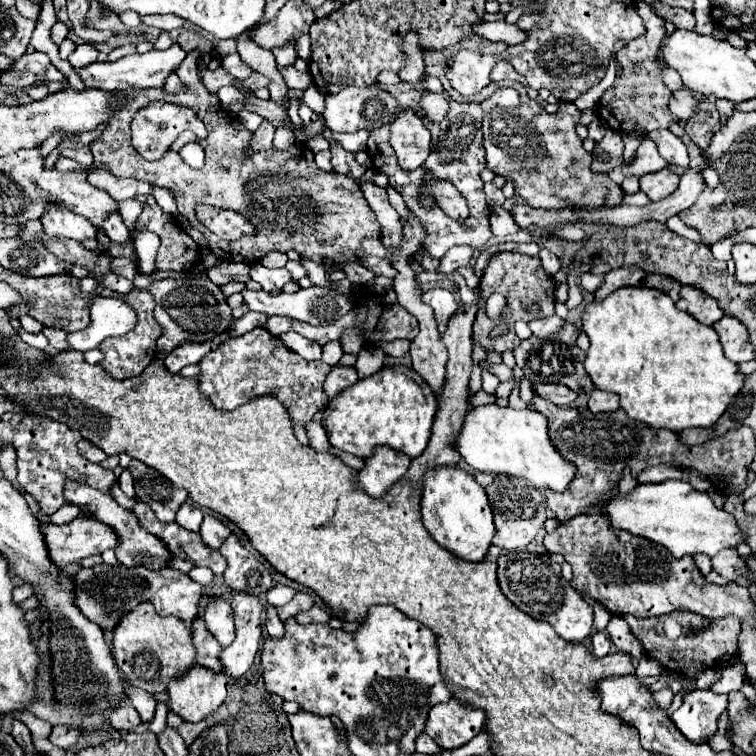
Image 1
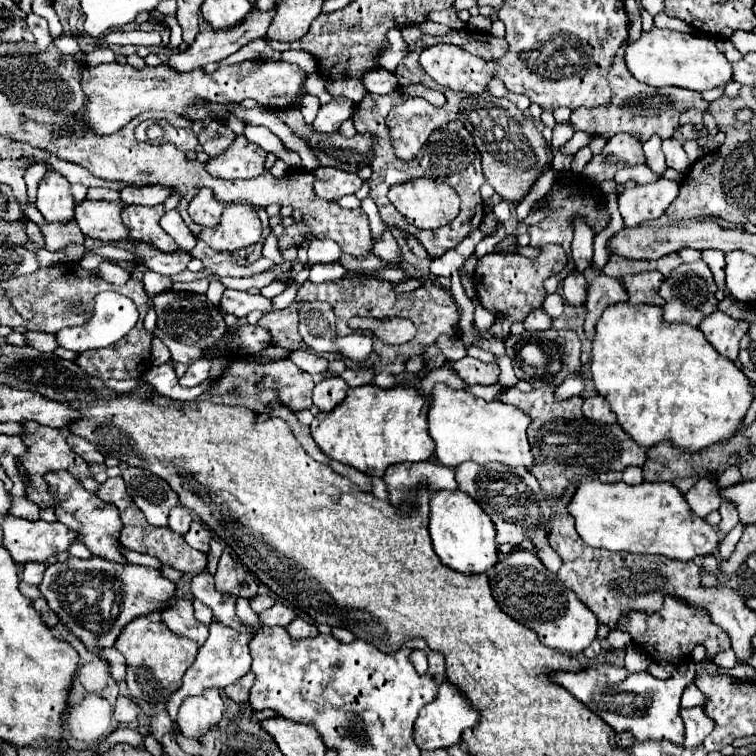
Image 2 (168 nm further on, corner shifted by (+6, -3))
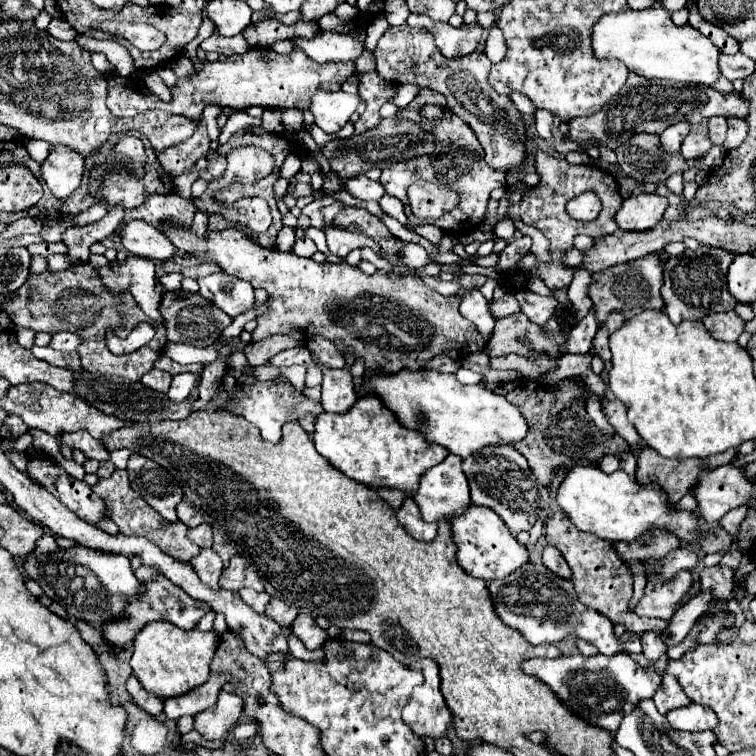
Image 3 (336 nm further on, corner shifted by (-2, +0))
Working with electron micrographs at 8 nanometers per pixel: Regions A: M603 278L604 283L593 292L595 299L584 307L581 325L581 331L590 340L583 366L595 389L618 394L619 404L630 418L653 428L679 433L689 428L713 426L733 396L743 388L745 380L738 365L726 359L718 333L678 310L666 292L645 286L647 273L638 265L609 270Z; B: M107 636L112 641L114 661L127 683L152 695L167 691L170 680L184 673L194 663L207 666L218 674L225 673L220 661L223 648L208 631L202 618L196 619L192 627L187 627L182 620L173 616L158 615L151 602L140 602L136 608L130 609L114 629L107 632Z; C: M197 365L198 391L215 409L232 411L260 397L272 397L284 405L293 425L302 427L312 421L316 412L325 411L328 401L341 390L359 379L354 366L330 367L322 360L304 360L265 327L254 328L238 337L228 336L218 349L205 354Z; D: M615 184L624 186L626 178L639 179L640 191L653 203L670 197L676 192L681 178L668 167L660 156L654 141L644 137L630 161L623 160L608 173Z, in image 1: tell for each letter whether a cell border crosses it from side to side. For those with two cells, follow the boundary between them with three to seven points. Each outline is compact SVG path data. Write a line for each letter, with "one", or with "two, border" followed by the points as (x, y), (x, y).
A: two, border (644, 285), (622, 286), (601, 299), (595, 299)
B: two, border (191, 627), (191, 641), (193, 643), (195, 662)
C: two, border (331, 367), (322, 385), (329, 400)
D: two, border (667, 165), (655, 171), (645, 173), (639, 179)

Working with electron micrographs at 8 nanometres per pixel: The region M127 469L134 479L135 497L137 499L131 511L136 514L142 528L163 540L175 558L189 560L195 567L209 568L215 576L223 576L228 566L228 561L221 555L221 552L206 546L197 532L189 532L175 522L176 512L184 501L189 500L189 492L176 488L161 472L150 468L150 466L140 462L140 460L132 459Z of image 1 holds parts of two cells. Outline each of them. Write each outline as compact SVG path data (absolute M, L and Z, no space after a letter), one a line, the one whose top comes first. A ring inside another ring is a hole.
M132 459L127 469L134 479L137 501L146 503L160 522L175 521L176 512L189 500L189 492L176 488L161 472L140 460Z
M137 501L131 510L136 514L144 530L158 536L167 545L175 558L189 560L195 567L205 567L215 574L223 576L228 561L219 550L206 546L197 532L189 532L177 522L160 522L146 503Z

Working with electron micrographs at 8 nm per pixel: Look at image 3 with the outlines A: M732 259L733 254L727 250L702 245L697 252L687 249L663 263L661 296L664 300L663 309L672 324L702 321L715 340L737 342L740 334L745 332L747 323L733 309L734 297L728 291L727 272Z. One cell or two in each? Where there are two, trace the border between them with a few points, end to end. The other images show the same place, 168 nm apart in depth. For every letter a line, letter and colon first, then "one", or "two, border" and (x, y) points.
A: two, border (732, 309), (709, 313), (700, 320)

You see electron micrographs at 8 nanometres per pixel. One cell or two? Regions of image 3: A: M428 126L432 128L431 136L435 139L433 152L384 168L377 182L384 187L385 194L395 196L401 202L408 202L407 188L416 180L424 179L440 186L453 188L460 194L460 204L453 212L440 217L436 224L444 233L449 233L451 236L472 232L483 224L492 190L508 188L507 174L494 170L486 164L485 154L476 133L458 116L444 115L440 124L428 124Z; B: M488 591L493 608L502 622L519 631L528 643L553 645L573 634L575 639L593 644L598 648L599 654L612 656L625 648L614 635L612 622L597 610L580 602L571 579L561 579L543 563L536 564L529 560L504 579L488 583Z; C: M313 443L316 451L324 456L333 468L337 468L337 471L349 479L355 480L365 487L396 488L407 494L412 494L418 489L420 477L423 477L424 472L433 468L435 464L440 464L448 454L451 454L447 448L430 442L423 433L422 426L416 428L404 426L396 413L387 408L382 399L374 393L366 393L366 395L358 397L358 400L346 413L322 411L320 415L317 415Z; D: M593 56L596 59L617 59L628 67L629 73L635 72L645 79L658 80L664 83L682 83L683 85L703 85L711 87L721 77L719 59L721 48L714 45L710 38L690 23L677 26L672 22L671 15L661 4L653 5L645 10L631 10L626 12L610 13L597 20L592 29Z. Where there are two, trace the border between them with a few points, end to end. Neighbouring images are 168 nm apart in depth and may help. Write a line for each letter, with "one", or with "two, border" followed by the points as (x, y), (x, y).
A: one
B: one
C: one
D: one

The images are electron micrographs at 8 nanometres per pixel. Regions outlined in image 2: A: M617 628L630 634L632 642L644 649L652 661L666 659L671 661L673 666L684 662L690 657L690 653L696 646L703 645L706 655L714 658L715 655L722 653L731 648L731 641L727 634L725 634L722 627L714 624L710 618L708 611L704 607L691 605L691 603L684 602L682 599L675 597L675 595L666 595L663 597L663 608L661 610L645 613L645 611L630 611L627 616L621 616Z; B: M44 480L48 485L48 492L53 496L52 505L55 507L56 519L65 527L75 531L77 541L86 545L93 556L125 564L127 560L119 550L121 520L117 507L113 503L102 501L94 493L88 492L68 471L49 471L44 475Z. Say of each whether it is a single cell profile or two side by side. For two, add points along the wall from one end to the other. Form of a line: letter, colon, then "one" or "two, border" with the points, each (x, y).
A: one
B: one

